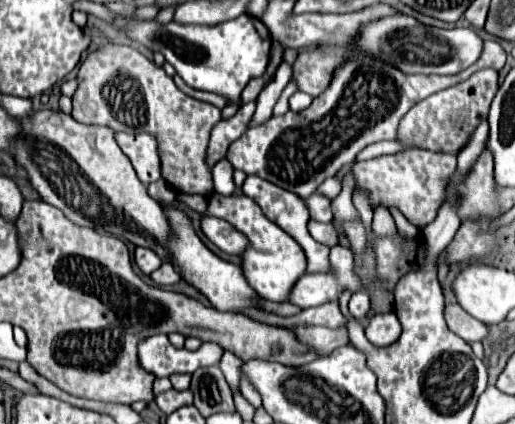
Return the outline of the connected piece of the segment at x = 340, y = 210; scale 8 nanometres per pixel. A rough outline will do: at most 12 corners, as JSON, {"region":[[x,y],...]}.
{"region":[[344,176],[341,192],[331,201],[338,223],[360,217],[352,203],[355,180]]}

